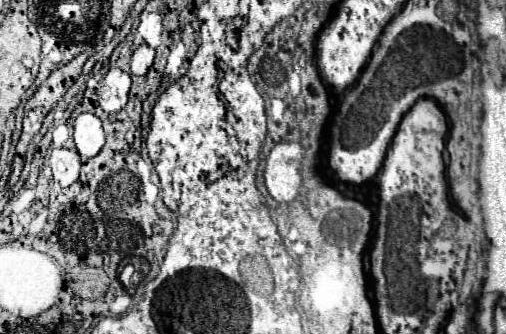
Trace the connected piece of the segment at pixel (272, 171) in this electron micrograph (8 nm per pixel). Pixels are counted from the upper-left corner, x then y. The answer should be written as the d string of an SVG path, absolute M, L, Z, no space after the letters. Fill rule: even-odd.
M277 143L265 163L265 187L279 203L289 203L297 197L301 175L299 161L303 147L299 143Z

